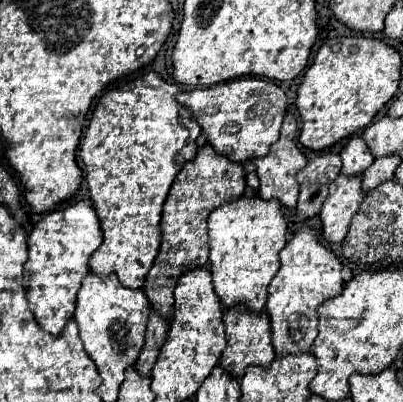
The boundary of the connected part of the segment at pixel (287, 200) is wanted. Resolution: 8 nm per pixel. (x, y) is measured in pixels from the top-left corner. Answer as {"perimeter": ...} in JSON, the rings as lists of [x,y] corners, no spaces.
{"perimeter":[[[285,111],[285,119],[283,119],[283,127],[281,127],[281,137],[275,141],[275,145],[271,145],[271,149],[269,149],[269,153],[265,157],[253,157],[251,159],[251,163],[257,167],[257,177],[261,181],[259,197],[263,197],[263,199],[277,197],[287,207],[295,207],[297,205],[299,183],[297,183],[295,175],[297,175],[299,169],[303,169],[303,165],[307,165],[307,157],[297,147],[297,141],[295,141],[297,135],[299,135],[297,119],[293,117],[293,113]]]}

